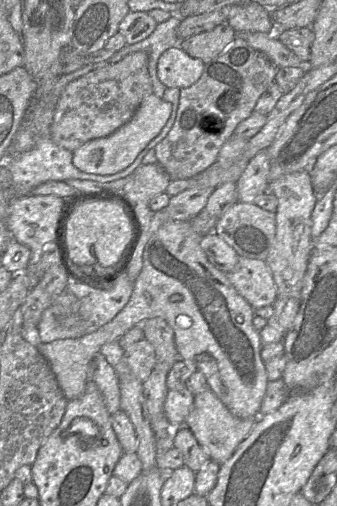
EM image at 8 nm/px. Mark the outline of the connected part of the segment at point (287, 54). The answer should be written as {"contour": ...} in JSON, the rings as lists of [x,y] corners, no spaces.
{"contour":[[[236,32],[256,50],[263,53],[277,67],[300,66],[306,71],[307,62],[302,61],[293,51],[288,49],[274,33]]]}

